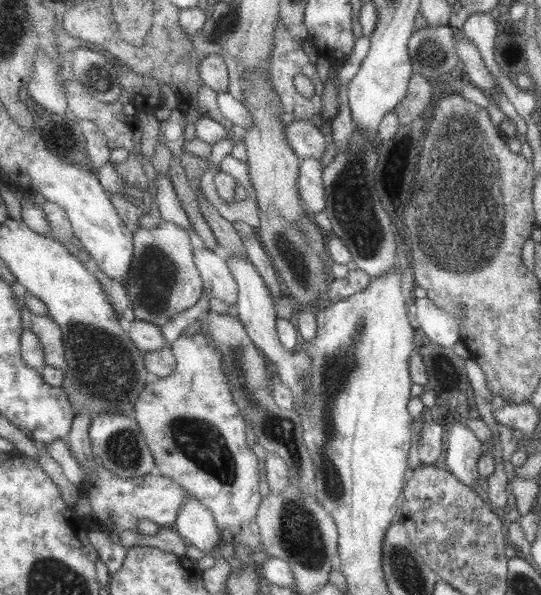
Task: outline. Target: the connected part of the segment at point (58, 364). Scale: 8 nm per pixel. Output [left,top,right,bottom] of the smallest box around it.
[23,308,70,370]

